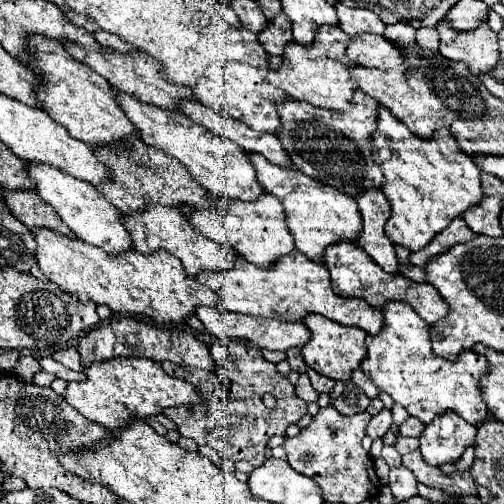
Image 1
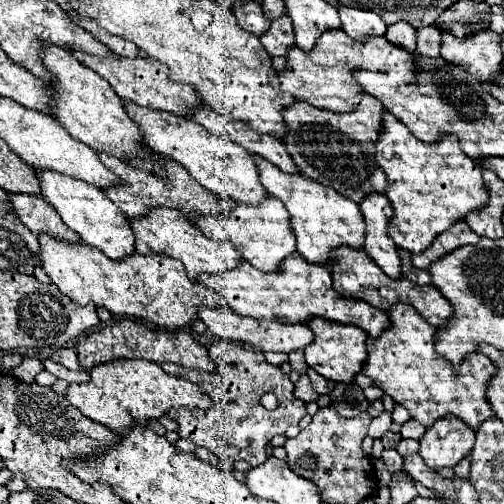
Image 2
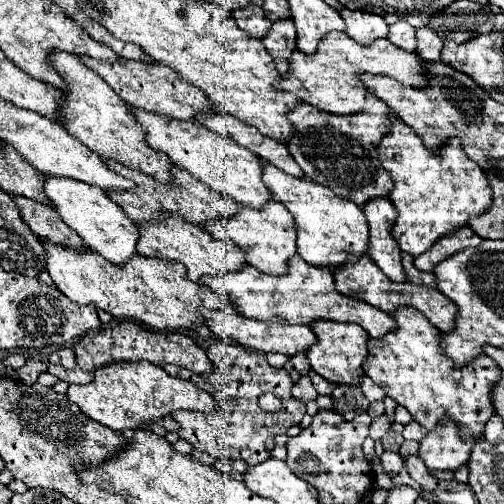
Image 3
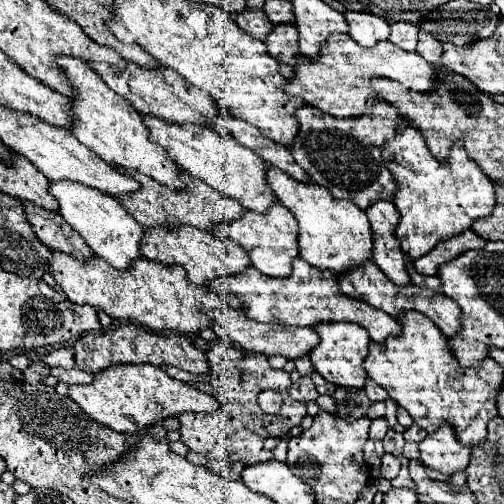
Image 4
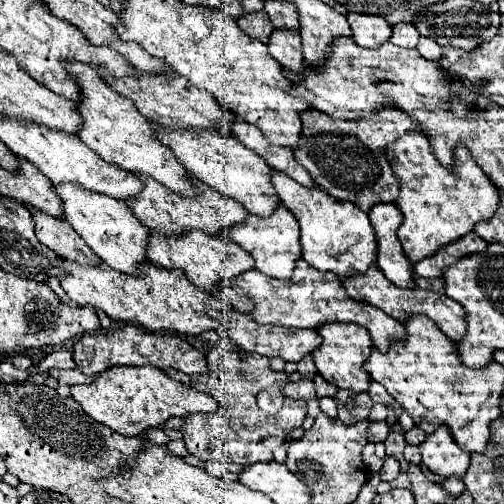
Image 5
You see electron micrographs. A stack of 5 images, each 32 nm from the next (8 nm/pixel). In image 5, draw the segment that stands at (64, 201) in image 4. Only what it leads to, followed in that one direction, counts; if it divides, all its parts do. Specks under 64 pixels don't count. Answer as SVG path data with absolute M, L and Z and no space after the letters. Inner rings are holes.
M58 184L54 188L56 188L56 194L60 194L60 198L64 200L66 220L82 236L82 240L92 248L92 252L100 260L104 260L104 264L108 264L112 270L128 276L138 276L140 264L148 262L146 246L148 246L150 230L132 214L128 204L98 192L88 192L76 184Z

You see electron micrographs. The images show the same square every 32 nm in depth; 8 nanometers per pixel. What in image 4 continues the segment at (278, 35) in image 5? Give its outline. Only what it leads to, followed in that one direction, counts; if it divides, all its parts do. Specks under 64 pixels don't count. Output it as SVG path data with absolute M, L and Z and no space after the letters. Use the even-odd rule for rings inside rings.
M288 24L274 26L270 36L266 38L266 46L272 58L276 58L282 64L296 66L300 58L300 46L298 46L298 32L296 28L288 28Z

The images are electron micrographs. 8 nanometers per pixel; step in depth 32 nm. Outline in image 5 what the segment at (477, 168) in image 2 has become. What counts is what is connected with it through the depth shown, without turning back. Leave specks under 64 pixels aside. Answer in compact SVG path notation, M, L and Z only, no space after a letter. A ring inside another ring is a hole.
M420 132L400 136L386 156L392 160L392 170L400 178L400 196L396 206L404 214L404 222L398 230L398 238L412 262L434 256L442 246L460 240L462 236L470 234L478 222L486 222L496 214L500 192L488 180L488 176L484 176L462 144L456 148L454 156L456 172L446 170L436 160L428 138Z

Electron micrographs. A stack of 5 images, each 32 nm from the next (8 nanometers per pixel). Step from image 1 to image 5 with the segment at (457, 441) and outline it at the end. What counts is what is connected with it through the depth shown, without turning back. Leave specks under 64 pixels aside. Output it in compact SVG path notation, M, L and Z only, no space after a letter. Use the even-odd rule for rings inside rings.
M438 428L434 434L426 436L426 440L420 444L422 452L422 464L444 478L450 476L464 476L470 456L464 452L452 436L448 436L448 428Z

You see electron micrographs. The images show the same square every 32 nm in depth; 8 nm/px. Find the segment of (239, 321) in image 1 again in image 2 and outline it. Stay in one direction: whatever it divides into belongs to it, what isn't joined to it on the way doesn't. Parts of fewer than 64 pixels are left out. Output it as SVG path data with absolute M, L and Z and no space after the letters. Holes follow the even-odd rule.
M200 308L198 312L200 320L206 324L208 332L220 339L236 340L236 342L244 342L250 346L256 346L262 352L294 352L294 350L304 350L308 344L312 344L314 334L306 324L280 324L274 320L252 320L248 316L240 316L232 310L226 312L218 312L214 308Z

